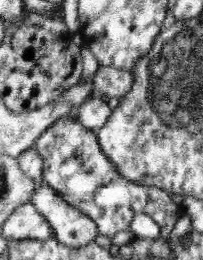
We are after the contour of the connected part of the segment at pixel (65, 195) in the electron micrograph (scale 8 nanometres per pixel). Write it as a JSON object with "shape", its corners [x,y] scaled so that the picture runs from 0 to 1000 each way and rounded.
{"shape":[[[340,450],[296,454],[251,481],[202,527],[172,542],[167,569],[192,585],[207,612],[207,681],[236,715],[281,731],[281,742],[340,785],[394,804],[473,854],[498,904],[557,915],[586,888],[640,881],[645,850],[675,819],[739,827],[744,842],[788,873],[788,912],[823,923],[852,865],[882,842],[882,788],[842,773],[842,750],[793,735],[788,715],[709,712],[695,700],[650,696],[645,685],[606,681],[571,638],[537,619],[527,592],[493,569],[478,512],[414,488],[384,458]]]}

